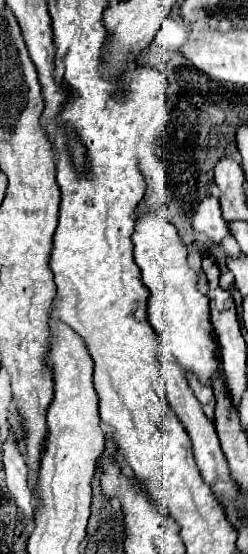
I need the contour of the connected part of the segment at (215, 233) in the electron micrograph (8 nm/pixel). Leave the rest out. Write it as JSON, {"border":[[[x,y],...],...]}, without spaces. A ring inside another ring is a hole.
{"border":[[[215,196],[201,200],[193,214],[193,228],[207,234],[213,242],[221,242],[221,238],[229,234],[229,224],[223,220],[219,200]]]}

